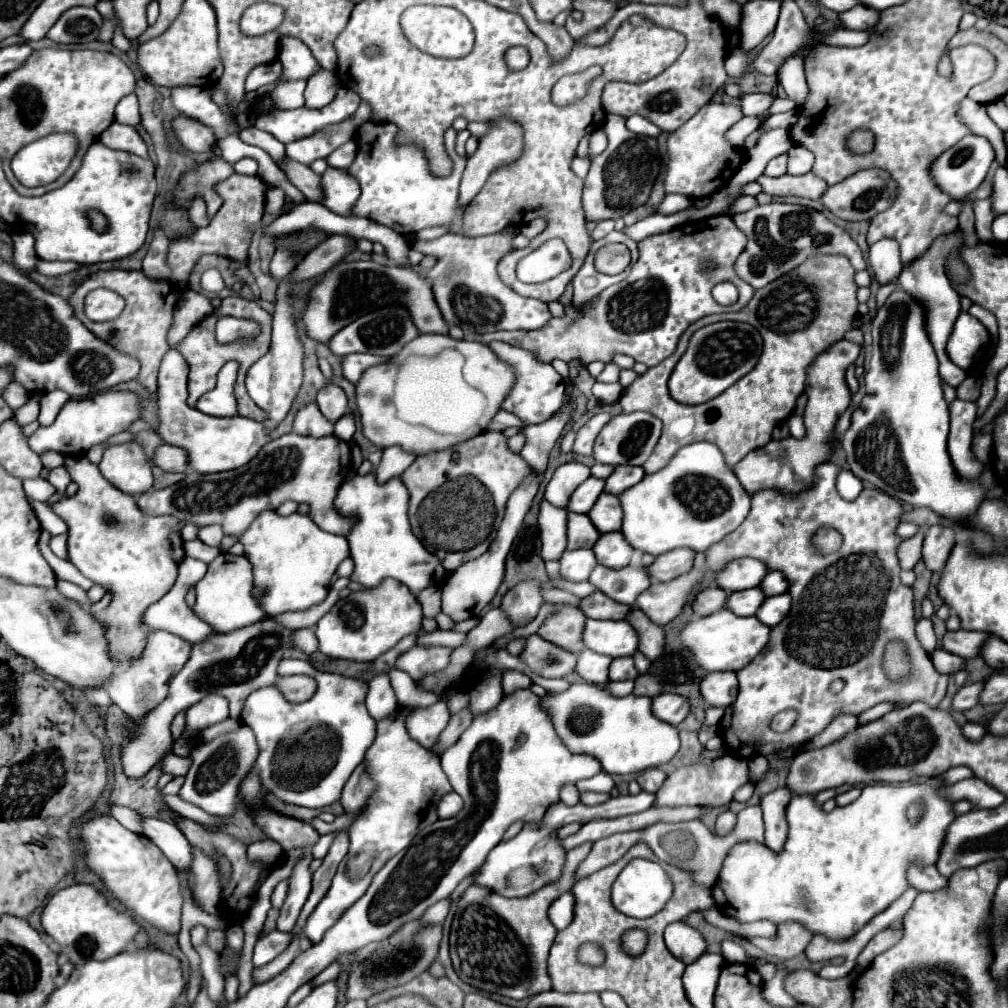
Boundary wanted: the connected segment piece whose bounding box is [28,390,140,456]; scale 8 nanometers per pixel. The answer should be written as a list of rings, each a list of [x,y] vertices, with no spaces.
[[[104,392],[88,400],[68,400],[64,408],[60,410],[58,418],[50,426],[40,426],[30,438],[28,444],[34,452],[46,452],[54,450],[60,454],[84,454],[90,446],[104,442],[112,434],[122,432],[128,424],[132,424],[140,414],[138,408],[138,396],[132,392]]]

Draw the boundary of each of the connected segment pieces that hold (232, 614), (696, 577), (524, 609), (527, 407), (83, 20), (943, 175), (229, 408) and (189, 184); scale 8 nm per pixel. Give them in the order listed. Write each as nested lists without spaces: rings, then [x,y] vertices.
[[[220,552],[210,564],[206,576],[196,584],[196,604],[194,612],[216,628],[216,632],[232,632],[236,628],[254,624],[264,618],[264,610],[260,602],[252,594],[254,576],[252,566],[244,556],[234,556],[228,552]]]
[[[698,552],[694,568],[688,574],[678,576],[672,582],[650,584],[650,588],[644,590],[640,598],[636,598],[636,608],[640,608],[652,622],[660,626],[668,624],[682,612],[688,594],[700,584],[704,572],[706,572],[706,558],[704,552]]]
[[[528,580],[516,584],[504,594],[500,610],[504,610],[512,626],[518,628],[530,624],[536,618],[542,604],[542,584],[538,580]]]
[[[494,341],[488,344],[490,350],[501,360],[509,363],[515,374],[515,384],[506,398],[504,398],[504,410],[510,414],[516,414],[524,424],[540,424],[548,420],[560,406],[564,398],[564,384],[562,376],[552,368],[552,364],[542,364],[536,357],[525,358],[525,355],[533,355],[521,347],[508,343]]]
[[[76,6],[66,10],[48,30],[48,38],[58,44],[88,44],[98,40],[102,16],[96,8]]]
[[[968,134],[968,136],[964,136],[956,146],[952,146],[950,150],[946,150],[946,152],[934,162],[934,166],[932,166],[932,176],[934,176],[934,180],[938,182],[938,186],[940,186],[944,192],[950,194],[950,198],[954,198],[954,200],[964,200],[972,190],[976,190],[976,188],[984,182],[984,178],[986,178],[986,174],[988,174],[988,170],[990,170],[990,166],[992,166],[992,162],[994,162],[994,158],[996,158],[996,152],[994,152],[992,144],[988,142],[988,138],[976,136],[976,134]]]
[[[228,362],[224,368],[221,368],[216,388],[204,394],[196,402],[196,408],[210,416],[238,416],[238,406],[234,398],[234,382],[237,379],[237,372],[236,362]]]
[[[224,158],[206,160],[194,172],[188,172],[188,174],[182,176],[180,186],[174,192],[176,202],[182,204],[182,206],[190,206],[190,200],[200,192],[206,200],[208,216],[214,216],[218,212],[218,208],[222,206],[222,198],[214,190],[214,186],[218,182],[230,178],[232,174],[234,174],[234,168]]]

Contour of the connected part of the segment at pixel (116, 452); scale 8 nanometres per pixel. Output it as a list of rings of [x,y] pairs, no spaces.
[[[136,442],[106,448],[98,468],[112,486],[126,494],[140,496],[152,488],[152,462]]]

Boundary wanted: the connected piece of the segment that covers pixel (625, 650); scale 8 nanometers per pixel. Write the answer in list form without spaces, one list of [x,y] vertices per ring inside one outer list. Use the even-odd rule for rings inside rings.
[[[586,620],[584,646],[610,658],[632,656],[638,648],[638,636],[626,620]]]

